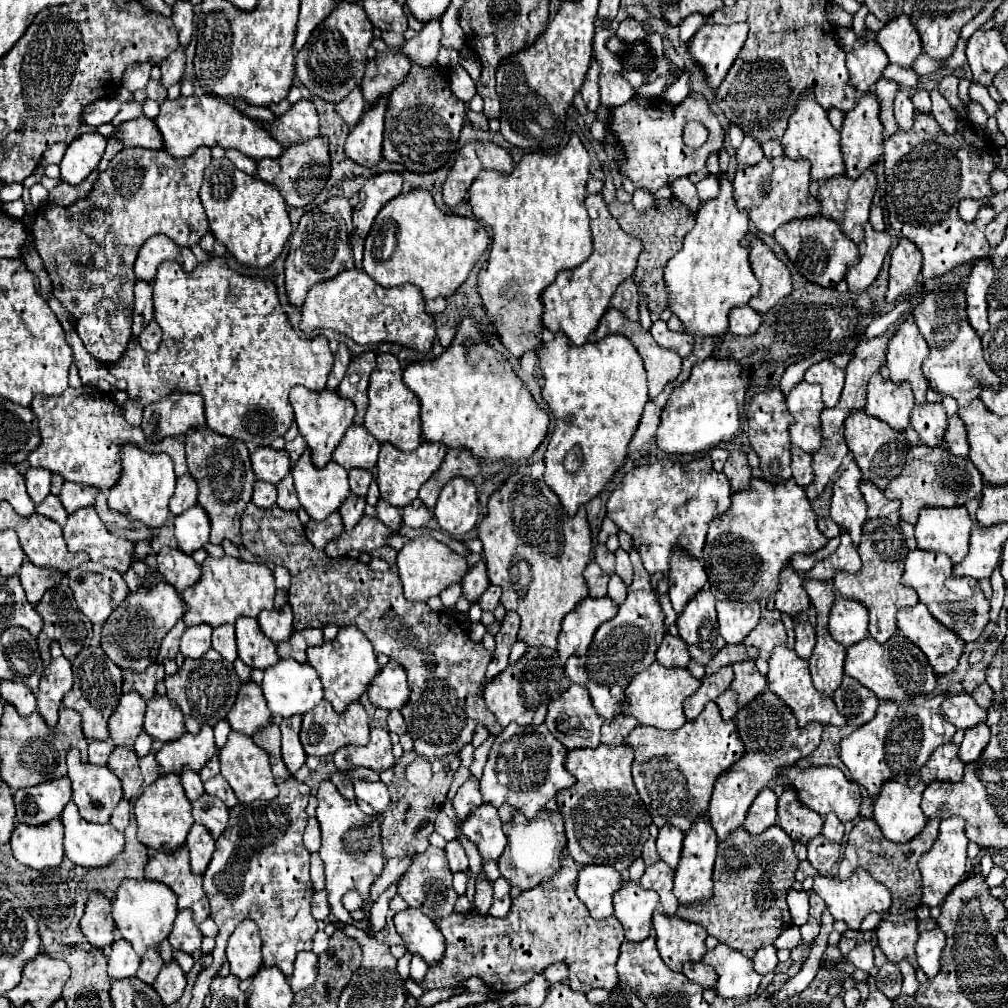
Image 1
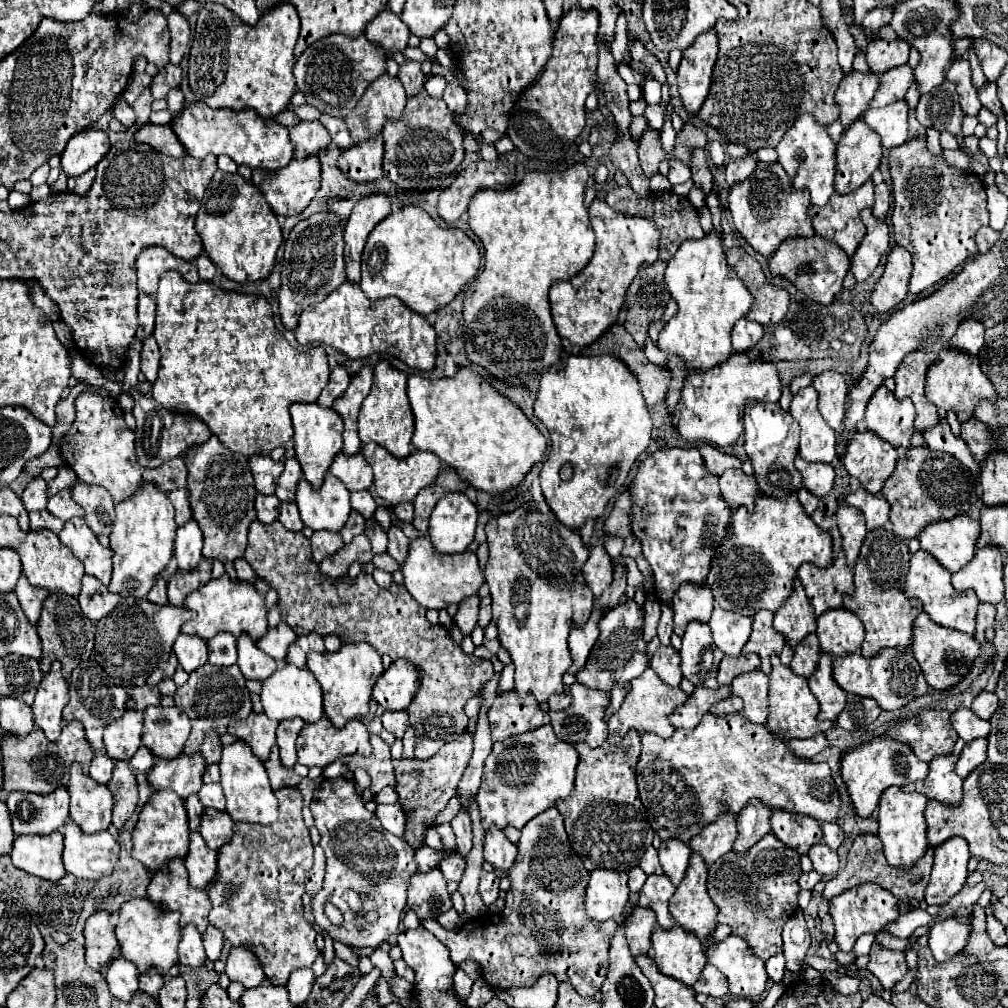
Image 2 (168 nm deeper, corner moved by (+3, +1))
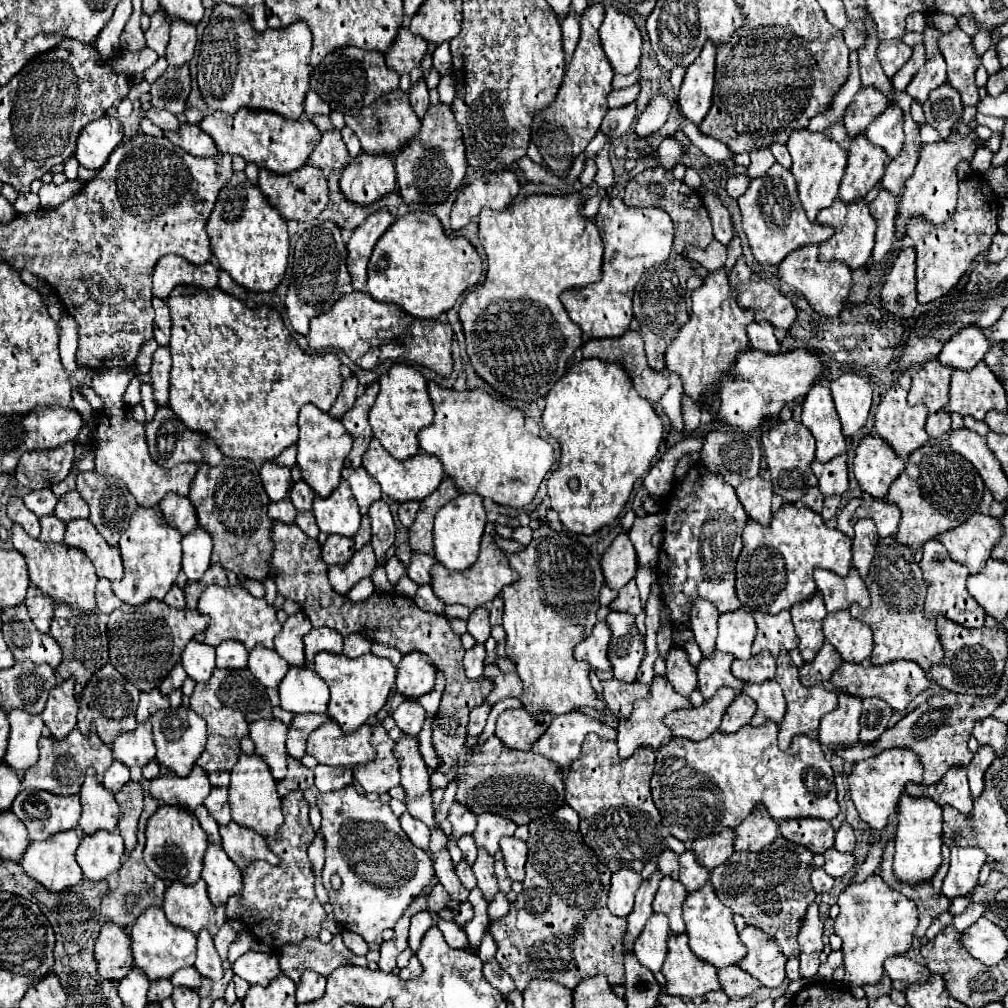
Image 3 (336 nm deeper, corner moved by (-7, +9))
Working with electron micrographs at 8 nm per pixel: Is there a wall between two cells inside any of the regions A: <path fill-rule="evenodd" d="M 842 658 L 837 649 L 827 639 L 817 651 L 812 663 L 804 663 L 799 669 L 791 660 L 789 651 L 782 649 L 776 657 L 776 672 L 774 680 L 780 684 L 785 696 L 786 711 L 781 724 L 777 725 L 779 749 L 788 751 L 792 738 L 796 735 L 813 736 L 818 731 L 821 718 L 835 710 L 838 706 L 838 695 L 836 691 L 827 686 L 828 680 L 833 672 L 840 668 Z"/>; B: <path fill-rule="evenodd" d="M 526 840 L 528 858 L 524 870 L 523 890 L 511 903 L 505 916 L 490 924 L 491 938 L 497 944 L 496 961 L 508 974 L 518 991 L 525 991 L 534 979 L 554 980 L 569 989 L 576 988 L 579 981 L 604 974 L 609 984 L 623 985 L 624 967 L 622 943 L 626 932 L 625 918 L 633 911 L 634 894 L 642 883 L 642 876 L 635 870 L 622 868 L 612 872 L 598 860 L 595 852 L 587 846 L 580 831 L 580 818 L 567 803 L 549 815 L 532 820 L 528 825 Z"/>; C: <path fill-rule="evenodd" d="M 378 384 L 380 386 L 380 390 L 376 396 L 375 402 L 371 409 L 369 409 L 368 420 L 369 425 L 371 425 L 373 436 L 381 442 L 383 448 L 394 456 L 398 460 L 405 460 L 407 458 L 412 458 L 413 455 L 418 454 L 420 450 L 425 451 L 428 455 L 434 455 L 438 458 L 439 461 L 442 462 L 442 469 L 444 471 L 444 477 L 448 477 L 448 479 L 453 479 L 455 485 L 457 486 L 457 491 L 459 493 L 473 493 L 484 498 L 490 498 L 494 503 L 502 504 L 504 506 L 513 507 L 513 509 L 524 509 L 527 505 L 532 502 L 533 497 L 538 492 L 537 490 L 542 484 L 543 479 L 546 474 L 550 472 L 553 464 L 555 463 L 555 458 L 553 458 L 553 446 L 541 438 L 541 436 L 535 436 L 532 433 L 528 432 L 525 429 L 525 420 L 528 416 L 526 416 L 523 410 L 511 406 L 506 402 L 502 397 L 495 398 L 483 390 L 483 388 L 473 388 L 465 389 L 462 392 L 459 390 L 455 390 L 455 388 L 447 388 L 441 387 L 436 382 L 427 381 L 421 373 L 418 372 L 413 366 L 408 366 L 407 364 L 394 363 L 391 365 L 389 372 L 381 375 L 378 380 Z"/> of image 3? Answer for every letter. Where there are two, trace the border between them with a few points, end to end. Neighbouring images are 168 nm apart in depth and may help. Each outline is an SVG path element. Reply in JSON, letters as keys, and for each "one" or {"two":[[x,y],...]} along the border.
{"A":{"two":[[798,669],[798,678],[804,685],[812,685],[817,682],[826,684]]},"B":{"two":[[612,872],[609,878],[606,906],[613,913],[624,918]]},"C":{"two":[[428,381],[427,393],[432,404],[433,417],[432,421],[416,435],[421,449]]}}

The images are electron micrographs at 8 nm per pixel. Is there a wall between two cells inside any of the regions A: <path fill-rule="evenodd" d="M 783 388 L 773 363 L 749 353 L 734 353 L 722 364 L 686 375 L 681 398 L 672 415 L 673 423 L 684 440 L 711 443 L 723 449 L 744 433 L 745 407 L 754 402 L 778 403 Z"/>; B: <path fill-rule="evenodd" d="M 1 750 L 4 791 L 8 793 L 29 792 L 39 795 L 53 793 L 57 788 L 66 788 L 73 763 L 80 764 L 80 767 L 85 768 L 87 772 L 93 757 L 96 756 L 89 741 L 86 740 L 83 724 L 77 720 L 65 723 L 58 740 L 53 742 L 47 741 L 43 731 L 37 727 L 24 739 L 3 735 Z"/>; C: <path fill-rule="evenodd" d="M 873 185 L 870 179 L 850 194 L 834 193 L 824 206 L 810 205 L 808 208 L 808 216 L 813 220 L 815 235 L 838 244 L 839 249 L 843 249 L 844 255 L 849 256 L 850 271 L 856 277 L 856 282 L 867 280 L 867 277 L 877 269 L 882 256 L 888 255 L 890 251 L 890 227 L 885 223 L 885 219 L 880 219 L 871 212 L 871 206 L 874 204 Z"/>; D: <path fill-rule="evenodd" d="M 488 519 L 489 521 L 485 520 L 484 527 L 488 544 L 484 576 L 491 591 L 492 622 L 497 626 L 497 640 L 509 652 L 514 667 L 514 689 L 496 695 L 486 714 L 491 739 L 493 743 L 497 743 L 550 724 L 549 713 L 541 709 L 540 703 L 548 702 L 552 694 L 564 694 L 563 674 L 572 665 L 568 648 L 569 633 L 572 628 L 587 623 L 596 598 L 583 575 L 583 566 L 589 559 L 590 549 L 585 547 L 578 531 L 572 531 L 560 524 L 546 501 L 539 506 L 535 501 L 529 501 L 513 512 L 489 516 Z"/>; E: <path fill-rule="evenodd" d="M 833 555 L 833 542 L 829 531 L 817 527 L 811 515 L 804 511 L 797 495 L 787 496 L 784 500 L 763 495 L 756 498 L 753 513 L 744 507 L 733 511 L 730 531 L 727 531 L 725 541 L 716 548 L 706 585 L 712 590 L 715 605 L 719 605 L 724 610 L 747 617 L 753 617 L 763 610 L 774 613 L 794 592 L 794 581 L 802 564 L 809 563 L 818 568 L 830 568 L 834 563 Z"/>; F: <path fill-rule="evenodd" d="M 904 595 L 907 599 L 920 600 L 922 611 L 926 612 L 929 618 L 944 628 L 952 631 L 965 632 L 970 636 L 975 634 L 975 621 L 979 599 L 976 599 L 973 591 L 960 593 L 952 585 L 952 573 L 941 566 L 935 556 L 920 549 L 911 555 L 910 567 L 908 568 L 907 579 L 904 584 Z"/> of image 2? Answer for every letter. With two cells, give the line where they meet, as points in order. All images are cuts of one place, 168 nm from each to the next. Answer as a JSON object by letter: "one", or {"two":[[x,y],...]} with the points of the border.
{"A":"one","B":"one","C":{"two":[[870,207],[865,207],[858,214],[858,218],[865,225],[865,232],[849,258]]},"D":{"two":[[514,689],[520,696],[530,694],[539,703]]},"E":"one","F":"one"}

